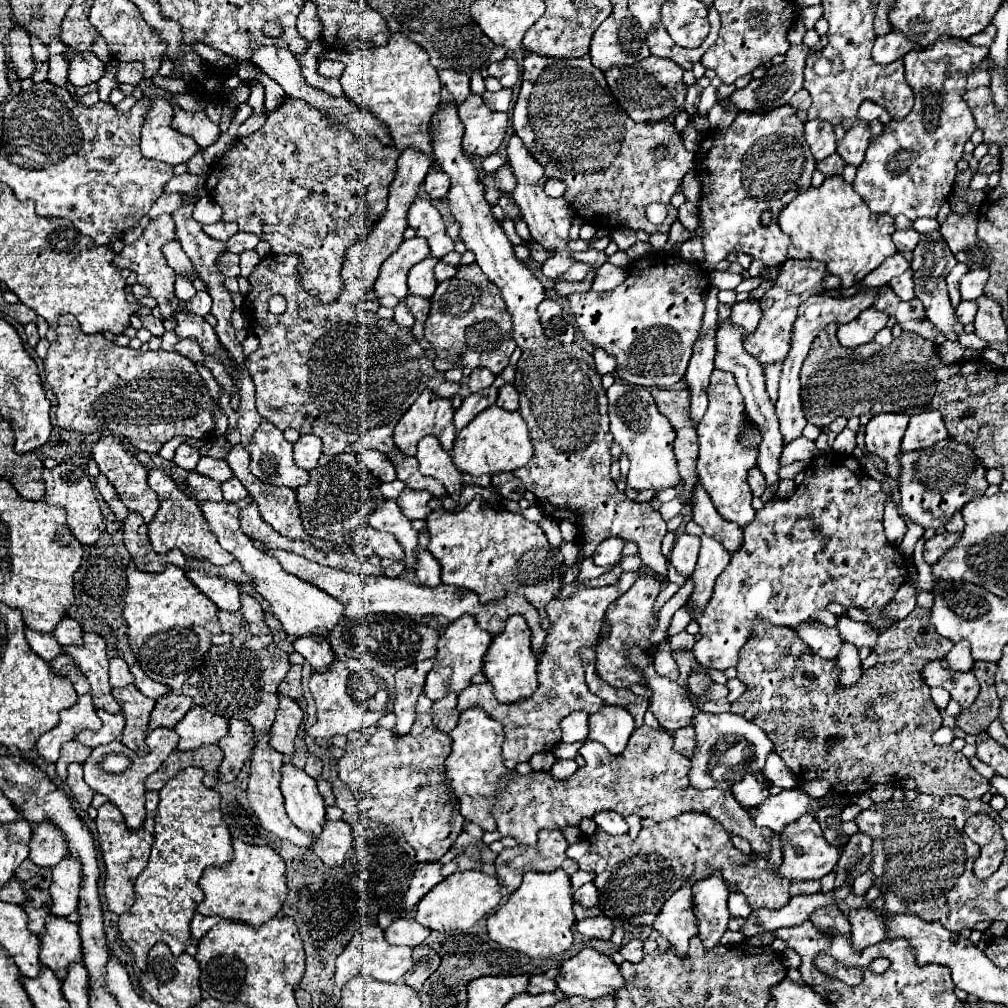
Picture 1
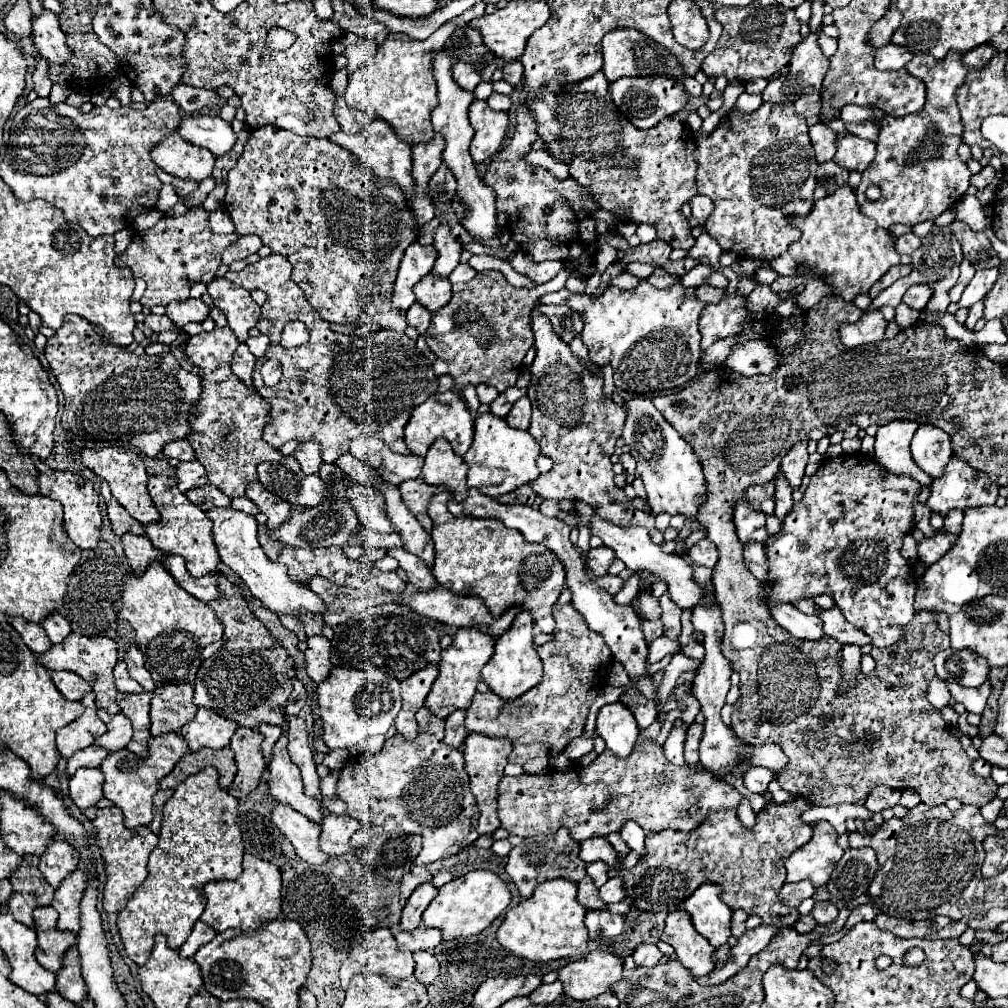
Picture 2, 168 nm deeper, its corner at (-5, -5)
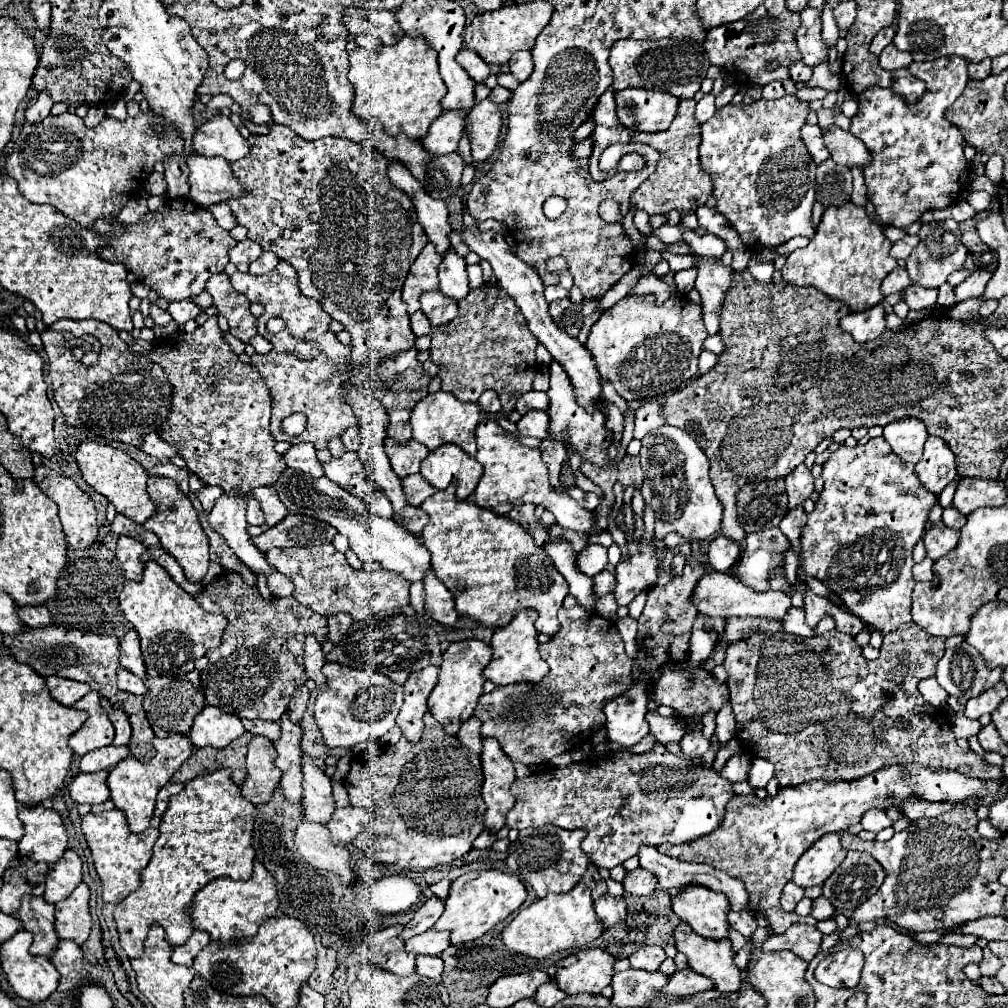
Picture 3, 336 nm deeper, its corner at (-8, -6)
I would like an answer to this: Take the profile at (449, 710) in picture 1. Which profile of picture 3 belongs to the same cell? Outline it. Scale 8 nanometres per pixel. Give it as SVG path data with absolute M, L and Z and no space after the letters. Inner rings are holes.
M474 716L468 718L468 720L460 726L460 730L458 730L456 736L460 738L460 742L462 742L468 750L480 754L480 750L482 750L482 734L480 734L480 720L478 720L478 718L474 718Z

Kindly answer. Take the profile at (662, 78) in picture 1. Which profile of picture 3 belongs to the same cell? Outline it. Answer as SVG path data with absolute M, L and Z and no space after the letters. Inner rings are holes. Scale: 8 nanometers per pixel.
M628 88L618 90L616 114L620 122L636 132L660 132L666 130L678 110L678 98L664 90Z

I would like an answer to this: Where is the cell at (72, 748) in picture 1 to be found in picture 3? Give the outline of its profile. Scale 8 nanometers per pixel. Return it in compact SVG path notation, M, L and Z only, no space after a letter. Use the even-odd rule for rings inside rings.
M104 746L98 750L92 750L80 758L78 770L80 772L98 772L108 770L116 766L120 760L124 760L130 754L128 746Z

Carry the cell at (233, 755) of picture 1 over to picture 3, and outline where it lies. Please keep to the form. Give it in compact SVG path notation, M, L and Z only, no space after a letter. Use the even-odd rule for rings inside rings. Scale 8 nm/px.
M254 736L248 742L248 754L246 754L246 780L242 784L242 794L252 804L268 802L274 788L280 782L282 772L274 766L276 760L276 748L268 738Z

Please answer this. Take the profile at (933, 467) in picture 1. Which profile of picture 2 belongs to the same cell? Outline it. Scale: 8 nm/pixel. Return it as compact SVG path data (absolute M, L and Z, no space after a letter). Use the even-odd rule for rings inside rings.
M951 457L945 473L933 481L927 505L931 511L947 515L951 509L995 505L997 497L999 485L995 485L985 473L975 471L957 457Z

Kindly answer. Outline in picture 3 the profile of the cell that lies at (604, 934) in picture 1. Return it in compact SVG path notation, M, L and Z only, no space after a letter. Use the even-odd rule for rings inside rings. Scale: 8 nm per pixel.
M606 894L604 898L600 898L596 904L594 904L594 910L598 914L598 918L602 920L604 924L604 930L616 926L616 924L622 924L624 918L626 918L626 904L624 900L620 898L612 898L610 894Z

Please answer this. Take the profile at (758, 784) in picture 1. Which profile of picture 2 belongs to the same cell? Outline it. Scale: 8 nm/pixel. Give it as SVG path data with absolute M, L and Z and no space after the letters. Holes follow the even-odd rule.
M753 767L745 773L745 787L753 793L767 791L769 781L773 781L773 771L767 767Z

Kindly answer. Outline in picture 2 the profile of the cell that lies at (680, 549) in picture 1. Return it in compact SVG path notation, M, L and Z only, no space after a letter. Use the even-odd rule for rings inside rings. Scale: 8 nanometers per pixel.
M701 539L691 551L689 551L689 557L697 563L697 565L703 565L703 567L715 567L717 559L719 559L719 551L717 547L709 541L709 539Z

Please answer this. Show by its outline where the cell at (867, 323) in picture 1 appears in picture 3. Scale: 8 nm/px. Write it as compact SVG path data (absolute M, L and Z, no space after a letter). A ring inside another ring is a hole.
M872 306L864 312L852 312L840 320L840 328L850 332L856 342L876 340L886 330L886 316L882 306Z

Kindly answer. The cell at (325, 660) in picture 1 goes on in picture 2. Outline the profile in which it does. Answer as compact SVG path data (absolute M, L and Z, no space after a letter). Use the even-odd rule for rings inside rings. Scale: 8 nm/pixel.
M315 635L307 639L307 651L305 651L305 669L309 677L315 683L321 683L327 679L331 671L331 661L329 661L329 649L331 643L323 635Z

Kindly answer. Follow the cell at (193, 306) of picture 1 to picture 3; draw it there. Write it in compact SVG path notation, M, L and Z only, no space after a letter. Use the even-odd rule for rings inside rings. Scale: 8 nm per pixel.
M180 300L180 302L172 302L172 304L168 306L168 312L170 312L170 316L174 318L174 322L176 322L178 326L182 326L182 324L186 324L188 320L194 320L194 318L202 312L202 308L200 308L198 304L194 304L192 300Z

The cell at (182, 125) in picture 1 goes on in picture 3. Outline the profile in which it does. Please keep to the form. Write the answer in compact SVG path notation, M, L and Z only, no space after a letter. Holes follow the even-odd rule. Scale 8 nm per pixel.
M214 116L200 124L194 132L192 146L202 156L222 156L228 162L240 160L250 152L246 138L240 136L228 116Z

